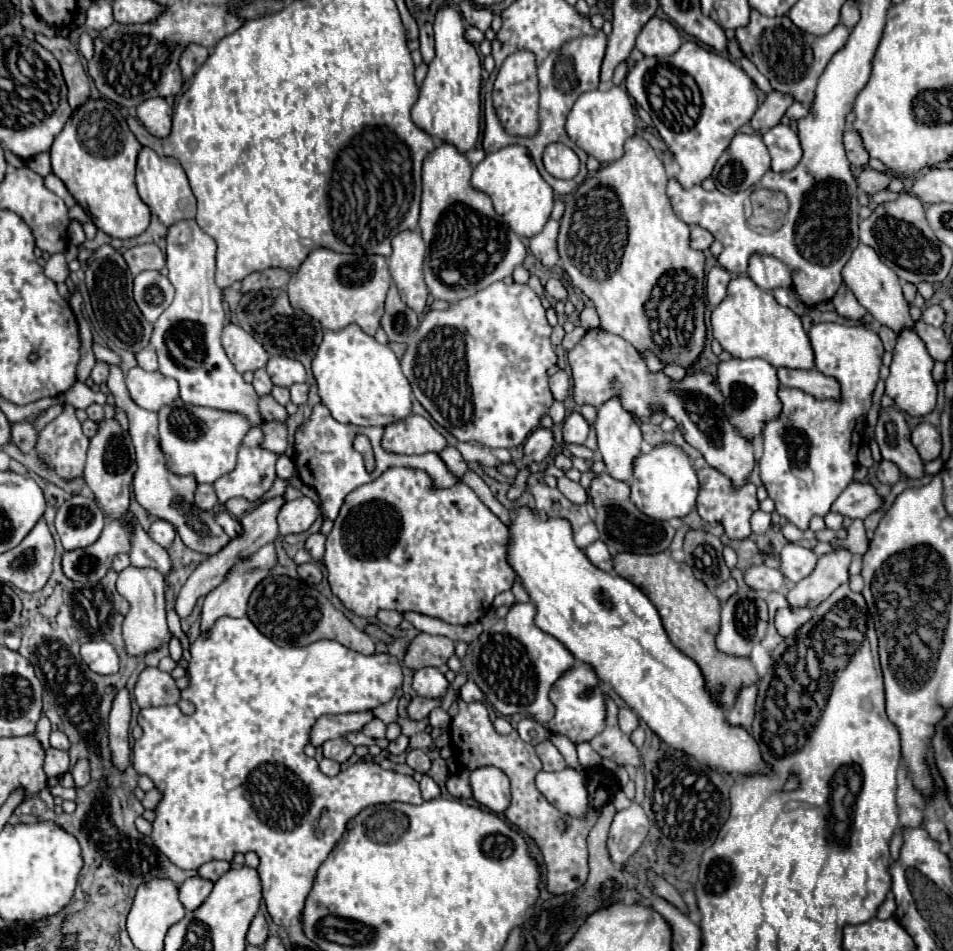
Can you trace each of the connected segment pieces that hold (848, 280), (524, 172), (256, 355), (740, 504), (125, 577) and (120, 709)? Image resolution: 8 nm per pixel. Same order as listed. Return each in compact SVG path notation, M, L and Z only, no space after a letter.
M859 244L851 256L851 260L845 264L843 268L843 282L853 290L853 294L857 296L857 300L867 308L867 312L881 324L891 328L893 332L901 332L905 328L913 328L913 318L909 314L909 304L903 298L901 292L901 284L897 274L887 268L881 258L877 256L877 252L873 248L869 248L867 244Z
M505 146L497 152L485 156L485 160L473 170L471 186L483 194L487 194L497 210L497 214L509 224L509 228L523 238L531 238L539 234L549 220L553 210L551 186L541 178L537 166L533 164L527 148L523 146Z
M227 324L223 330L223 348L229 356L229 360L233 362L233 366L237 368L237 372L255 372L259 368L263 368L269 360L265 348L261 348L261 344L257 344L257 340L253 340L253 336L249 336L241 326L235 324Z
M705 466L699 470L699 496L697 496L697 512L707 522L721 522L725 526L725 532L729 538L747 538L751 534L749 518L753 512L759 510L759 502L755 498L755 484L747 484L745 492L731 488L731 482L727 476L717 472L711 466Z
M129 566L119 574L117 590L129 602L129 612L123 622L123 642L125 642L125 652L129 656L143 656L143 654L155 652L163 646L169 646L169 642L173 638L167 628L167 620L165 620L163 582L165 582L165 578L153 568Z
M123 686L109 714L109 744L113 752L113 762L117 768L125 768L129 764L129 722L131 722L131 692Z

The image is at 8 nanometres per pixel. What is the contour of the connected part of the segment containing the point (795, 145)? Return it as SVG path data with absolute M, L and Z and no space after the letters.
M783 124L773 126L763 134L763 142L771 154L771 170L775 172L785 172L793 170L797 162L801 160L801 146L799 146L799 136Z

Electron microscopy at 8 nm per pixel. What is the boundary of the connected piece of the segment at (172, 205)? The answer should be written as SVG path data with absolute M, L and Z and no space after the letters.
M143 148L137 160L137 190L141 200L151 208L151 212L157 214L163 226L173 226L181 220L193 220L195 218L195 196L191 192L191 186L187 182L187 176L183 168L171 160L171 158L159 158L151 148Z

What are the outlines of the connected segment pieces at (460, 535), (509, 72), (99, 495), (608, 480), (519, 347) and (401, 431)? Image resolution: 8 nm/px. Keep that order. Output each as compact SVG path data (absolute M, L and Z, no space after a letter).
M389 468L377 480L359 486L357 490L353 490L347 496L345 504L339 510L339 516L335 518L335 526L327 536L323 564L327 568L327 580L329 580L331 592L343 602L343 606L347 610L351 610L357 616L373 618L379 610L397 610L397 612L413 610L413 612L421 612L421 614L439 618L439 620L449 622L449 624L465 626L465 624L479 622L485 616L485 612L491 608L493 598L505 590L511 590L513 580L515 580L515 570L507 562L509 560L509 542L511 542L509 528L477 498L477 494L469 486L455 484L453 488L445 488L445 490L431 490L431 480L425 472L411 470L411 468Z
M519 50L505 58L495 78L493 106L507 134L531 138L539 132L539 78L537 78L537 62L533 52Z
M103 420L99 432L91 438L87 464L85 464L85 482L91 488L97 504L109 520L121 520L129 512L131 500L131 480L135 476L135 450L127 432L121 430L117 420Z
M599 474L593 478L591 488L589 488L591 502L597 510L595 516L595 526L601 534L601 540L607 544L611 554L617 552L635 552L635 554L657 554L665 552L673 540L673 526L669 522L657 522L643 512L637 510L637 506L629 500L629 484L615 480L609 474Z
M495 282L475 296L453 304L449 310L427 312L407 344L401 368L411 382L415 400L459 442L477 442L485 448L515 448L541 424L541 418L553 404L547 386L547 370L557 362L549 340L551 330L541 300L527 284L513 282L507 286Z
M413 414L409 420L385 428L381 446L391 454L427 454L441 452L447 442L423 416Z

